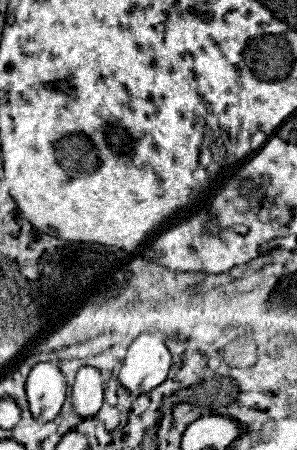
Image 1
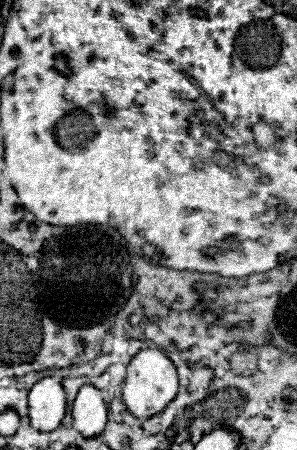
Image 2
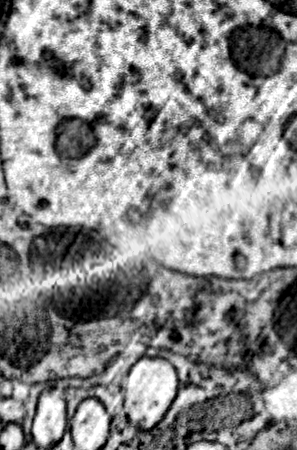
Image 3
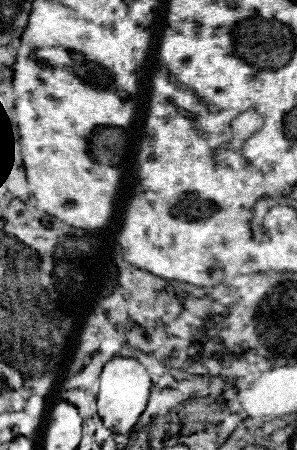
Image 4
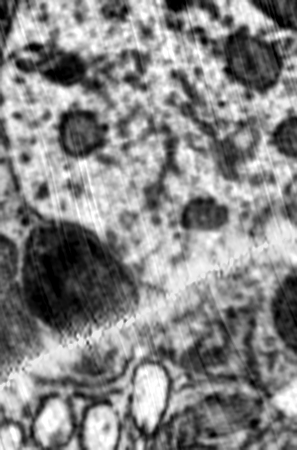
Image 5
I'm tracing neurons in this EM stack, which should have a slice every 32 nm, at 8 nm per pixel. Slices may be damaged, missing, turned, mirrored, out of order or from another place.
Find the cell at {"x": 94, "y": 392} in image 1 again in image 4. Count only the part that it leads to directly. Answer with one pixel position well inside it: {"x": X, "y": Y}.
{"x": 62, "y": 431}

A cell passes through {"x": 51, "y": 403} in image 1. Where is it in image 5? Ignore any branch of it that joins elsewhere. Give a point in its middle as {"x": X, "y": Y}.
{"x": 51, "y": 429}

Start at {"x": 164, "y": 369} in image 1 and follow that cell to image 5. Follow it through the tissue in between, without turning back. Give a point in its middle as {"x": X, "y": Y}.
{"x": 151, "y": 386}

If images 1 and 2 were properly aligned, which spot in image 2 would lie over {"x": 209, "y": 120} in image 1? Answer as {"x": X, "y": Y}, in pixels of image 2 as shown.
{"x": 202, "y": 102}

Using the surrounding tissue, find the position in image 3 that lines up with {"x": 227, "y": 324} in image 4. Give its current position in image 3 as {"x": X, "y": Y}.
{"x": 250, "y": 320}

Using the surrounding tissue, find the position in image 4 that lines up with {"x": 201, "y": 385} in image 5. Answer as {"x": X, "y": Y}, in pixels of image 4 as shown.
{"x": 182, "y": 386}

